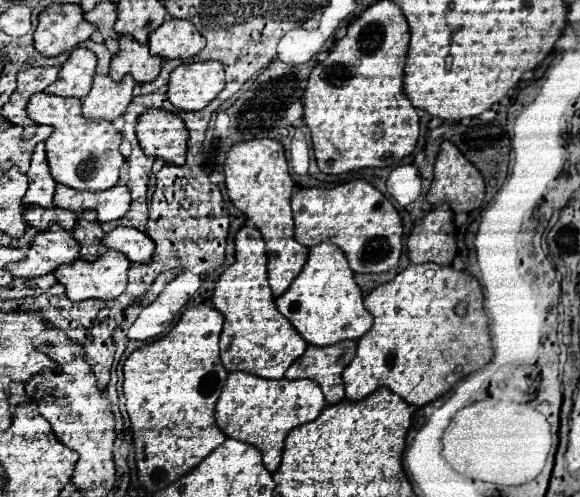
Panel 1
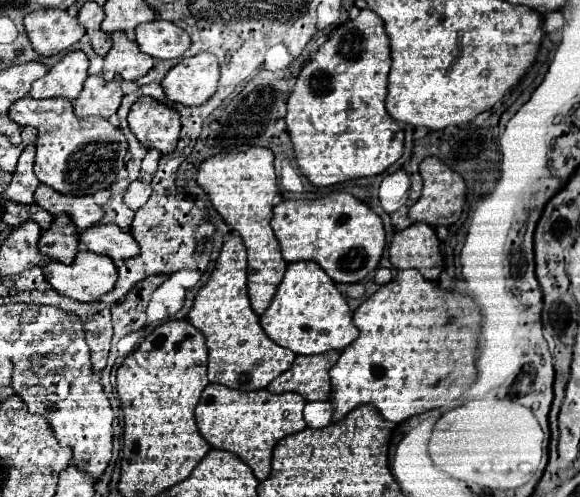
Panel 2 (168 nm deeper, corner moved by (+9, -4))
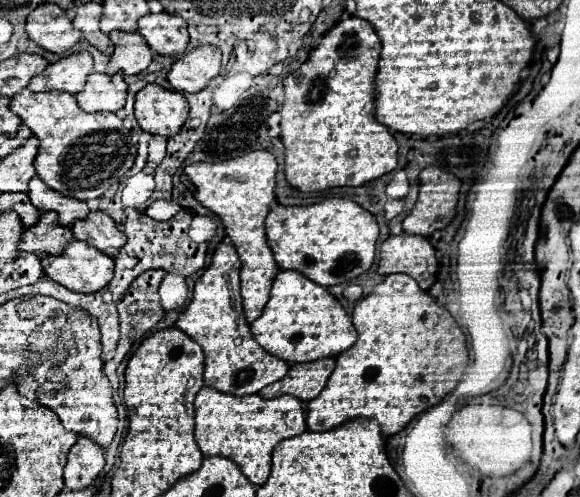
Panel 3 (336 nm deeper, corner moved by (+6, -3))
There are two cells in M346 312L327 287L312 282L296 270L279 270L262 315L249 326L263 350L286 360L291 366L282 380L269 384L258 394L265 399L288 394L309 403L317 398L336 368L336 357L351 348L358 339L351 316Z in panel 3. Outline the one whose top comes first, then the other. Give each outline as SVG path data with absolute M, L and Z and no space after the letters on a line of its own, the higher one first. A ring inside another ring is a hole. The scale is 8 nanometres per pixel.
M281 269L274 277L270 299L262 310L262 315L254 322L249 323L249 326L256 343L266 352L289 363L312 362L320 358L327 358L327 356L338 357L341 352L355 344L358 334L352 325L351 316L346 312L338 298L332 296L327 287L312 282L296 270Z
M327 356L312 362L291 363L282 380L264 387L258 394L265 399L288 394L301 402L309 402L324 390L332 371L336 368L336 357Z

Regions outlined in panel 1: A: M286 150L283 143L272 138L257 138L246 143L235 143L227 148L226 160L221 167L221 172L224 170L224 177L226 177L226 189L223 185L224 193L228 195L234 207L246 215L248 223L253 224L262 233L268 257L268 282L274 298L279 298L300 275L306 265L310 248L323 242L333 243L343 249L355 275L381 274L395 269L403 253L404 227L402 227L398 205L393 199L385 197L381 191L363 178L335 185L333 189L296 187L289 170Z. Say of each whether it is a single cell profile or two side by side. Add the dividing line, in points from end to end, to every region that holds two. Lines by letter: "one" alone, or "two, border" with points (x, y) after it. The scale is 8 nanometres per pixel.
A: two, border (296, 187), (290, 195), (294, 229), (293, 236), (301, 244), (309, 248)

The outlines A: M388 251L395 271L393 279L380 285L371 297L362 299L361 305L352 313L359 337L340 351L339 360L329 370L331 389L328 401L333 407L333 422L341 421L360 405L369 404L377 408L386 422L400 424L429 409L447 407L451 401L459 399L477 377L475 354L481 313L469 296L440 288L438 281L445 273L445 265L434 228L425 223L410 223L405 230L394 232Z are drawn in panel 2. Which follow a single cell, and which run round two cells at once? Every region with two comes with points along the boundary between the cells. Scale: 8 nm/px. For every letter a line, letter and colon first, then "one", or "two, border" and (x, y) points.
A: two, border (395, 271), (398, 269), (415, 268), (426, 279), (437, 282)

